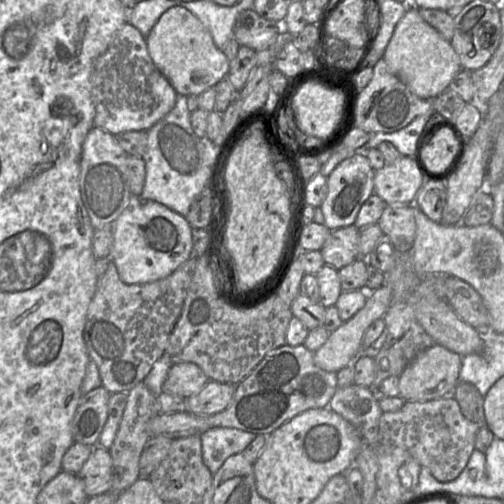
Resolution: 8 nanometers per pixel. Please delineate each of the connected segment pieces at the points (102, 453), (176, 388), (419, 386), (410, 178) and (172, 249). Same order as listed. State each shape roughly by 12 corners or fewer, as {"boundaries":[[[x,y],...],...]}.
{"boundaries":[[[94,446],[77,475],[88,498],[109,492],[112,458]],[[176,363],[162,391],[188,399],[209,378],[196,364]],[[435,344],[399,376],[399,396],[451,396],[462,357]],[[401,155],[375,171],[374,193],[386,205],[412,205],[424,182]],[[132,195],[113,222],[109,258],[126,284],[173,273],[193,228]]]}

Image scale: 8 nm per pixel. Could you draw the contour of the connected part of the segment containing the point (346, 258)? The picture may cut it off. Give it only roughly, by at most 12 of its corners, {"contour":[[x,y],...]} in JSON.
{"contour":[[355,225],[331,230],[320,250],[339,270],[360,258]]}

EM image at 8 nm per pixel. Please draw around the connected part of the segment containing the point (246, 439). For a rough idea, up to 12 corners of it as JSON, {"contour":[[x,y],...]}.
{"contour":[[235,428],[200,435],[203,463],[214,475],[255,437]]}

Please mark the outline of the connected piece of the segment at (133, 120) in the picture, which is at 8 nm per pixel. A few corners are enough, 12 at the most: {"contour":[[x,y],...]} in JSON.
{"contour":[[124,24],[95,60],[94,126],[147,131],[177,93]]}

